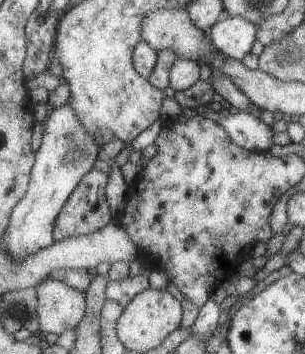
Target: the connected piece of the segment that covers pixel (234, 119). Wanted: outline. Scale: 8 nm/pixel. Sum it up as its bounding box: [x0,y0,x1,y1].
[191,106,275,152]

